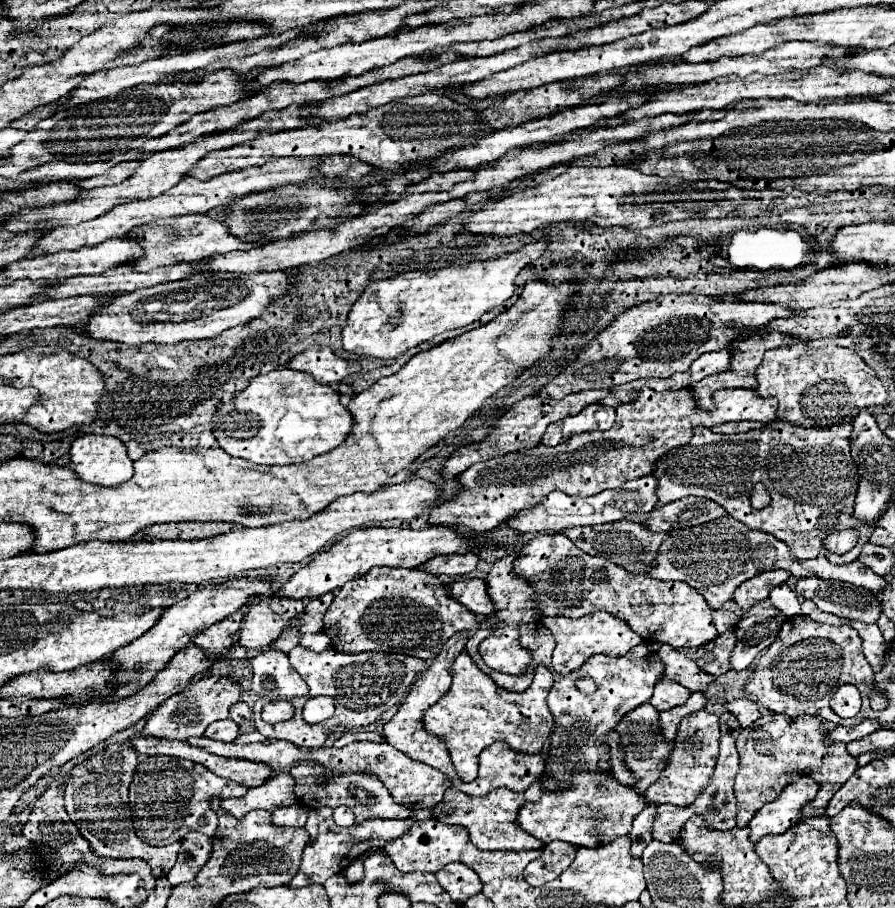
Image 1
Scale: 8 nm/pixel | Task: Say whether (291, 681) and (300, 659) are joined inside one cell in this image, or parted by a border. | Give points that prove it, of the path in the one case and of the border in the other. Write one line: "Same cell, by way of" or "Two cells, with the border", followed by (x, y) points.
Two cells, with the border (285, 699), (307, 696), (309, 692), (308, 685), (304, 682), (304, 679), (290, 664), (288, 653)

